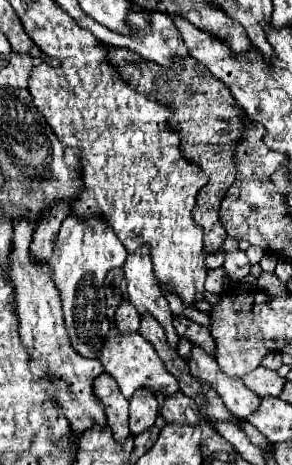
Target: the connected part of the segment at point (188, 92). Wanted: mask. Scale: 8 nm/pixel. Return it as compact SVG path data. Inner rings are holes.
M104 44L108 62L118 70L122 80L136 92L142 92L146 98L168 106L174 116L168 120L168 128L178 132L180 136L180 150L186 160L194 162L204 176L208 176L208 184L198 192L196 208L194 208L194 222L204 230L204 250L206 254L218 254L222 249L226 230L222 230L218 222L218 208L226 194L226 190L234 182L234 142L240 138L242 132L242 116L244 112L236 106L230 90L226 84L216 80L200 62L194 58L186 58L180 62L180 74L172 72L170 68L162 68L156 62L144 60L138 52L130 48L118 48L112 44Z

